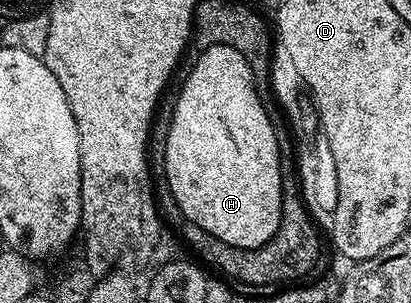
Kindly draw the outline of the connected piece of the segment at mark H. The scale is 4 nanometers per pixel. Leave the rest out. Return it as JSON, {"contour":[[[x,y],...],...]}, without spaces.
{"contour":[[[211,42],[207,49],[195,60],[195,65],[191,68],[191,73],[183,80],[183,89],[179,92],[179,97],[175,100],[175,109],[169,112],[171,125],[167,131],[167,141],[162,144],[163,152],[163,172],[166,184],[171,187],[173,198],[181,210],[181,214],[189,222],[193,222],[199,228],[204,237],[212,241],[237,246],[238,248],[260,248],[273,234],[277,234],[277,226],[281,222],[281,202],[283,201],[283,177],[285,169],[279,161],[279,136],[275,133],[275,124],[271,121],[271,116],[267,113],[268,105],[259,96],[259,90],[255,86],[255,76],[251,73],[249,62],[233,46]]]}

